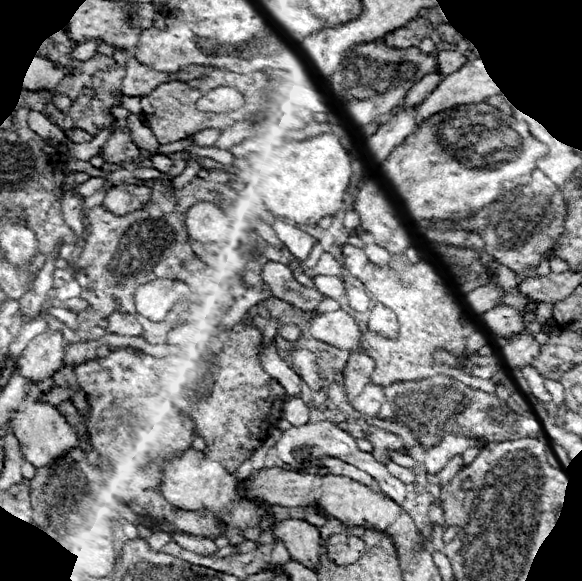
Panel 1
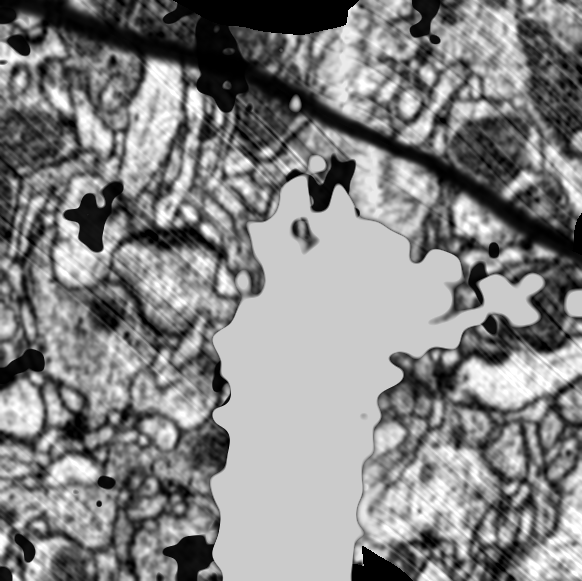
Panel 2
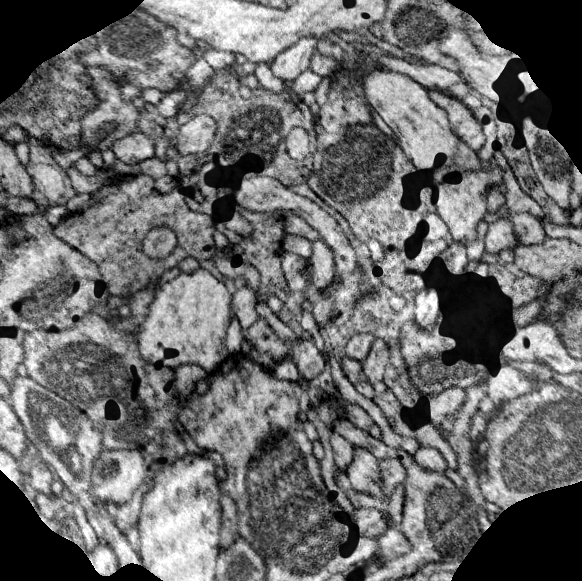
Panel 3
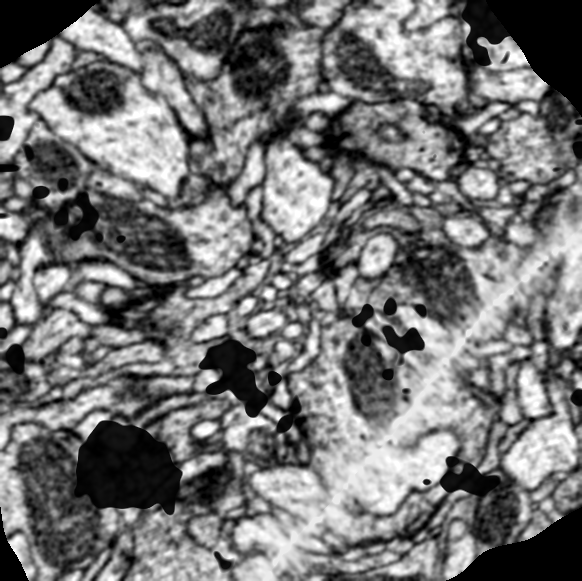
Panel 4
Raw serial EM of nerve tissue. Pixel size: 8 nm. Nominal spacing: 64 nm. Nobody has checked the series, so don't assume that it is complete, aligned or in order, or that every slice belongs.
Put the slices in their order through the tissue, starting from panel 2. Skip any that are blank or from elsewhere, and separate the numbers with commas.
2, 1, 4, 3

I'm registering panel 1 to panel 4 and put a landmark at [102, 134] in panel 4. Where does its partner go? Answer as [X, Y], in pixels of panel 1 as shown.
[477, 179]

